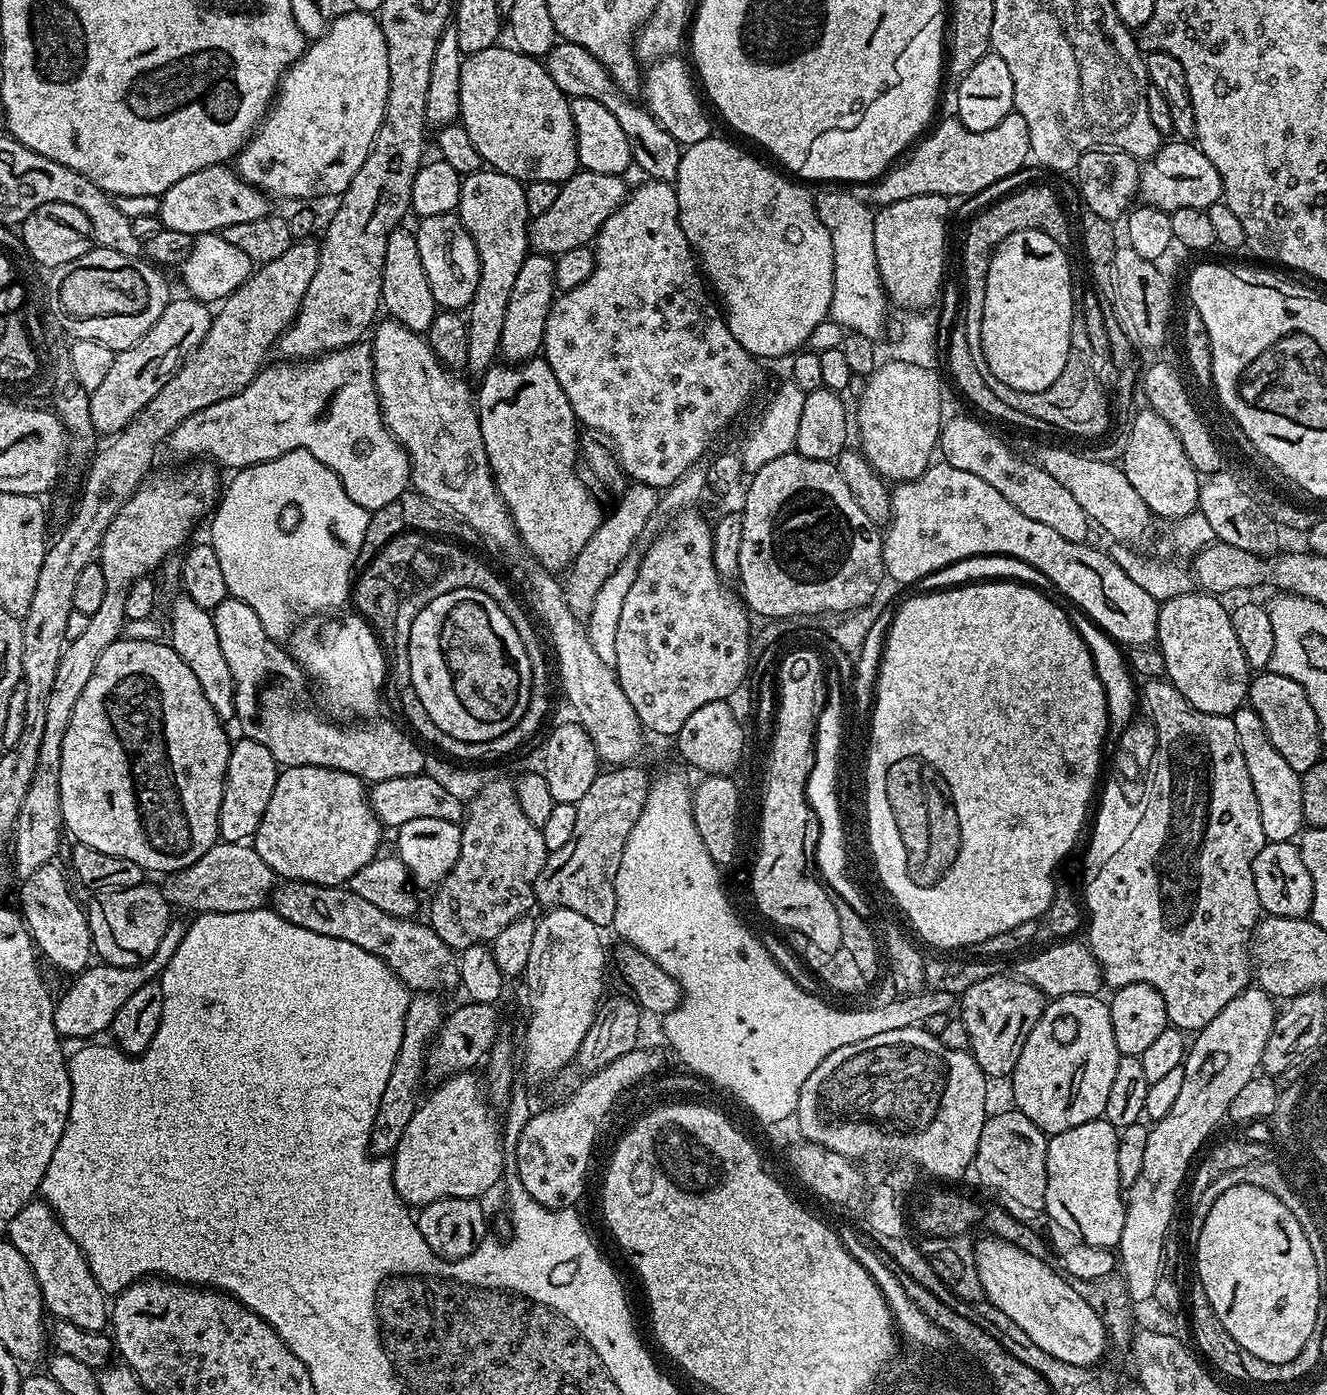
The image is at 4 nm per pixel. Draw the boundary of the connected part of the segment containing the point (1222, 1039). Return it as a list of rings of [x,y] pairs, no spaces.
[[[1249,986],[1244,989],[1242,994],[1238,994],[1230,1002],[1226,1002],[1226,1006],[1218,1013],[1218,1018],[1214,1018],[1214,1022],[1210,1022],[1210,1026],[1195,1033],[1193,1040],[1196,1041],[1193,1044],[1191,1041],[1184,1058],[1185,1077],[1182,1090],[1179,1091],[1178,1098],[1175,1099],[1170,1112],[1155,1121],[1148,1129],[1142,1171],[1138,1174],[1138,1182],[1134,1182],[1134,1186],[1127,1189],[1126,1192],[1124,1206],[1126,1222],[1122,1226],[1122,1238],[1118,1245],[1118,1268],[1124,1275],[1126,1290],[1137,1301],[1139,1301],[1138,1299],[1141,1302],[1147,1301],[1152,1295],[1154,1286],[1158,1286],[1158,1278],[1166,1255],[1164,1239],[1168,1236],[1168,1227],[1171,1226],[1172,1215],[1176,1212],[1176,1195],[1179,1194],[1180,1187],[1185,1187],[1190,1176],[1190,1169],[1193,1167],[1198,1153],[1213,1139],[1213,1137],[1211,1138],[1212,1131],[1220,1123],[1225,1123],[1228,1107],[1230,1102],[1234,1102],[1238,1090],[1242,1090],[1242,1086],[1246,1086],[1246,1082],[1250,1082],[1261,1067],[1262,1052],[1266,1049],[1267,1038],[1270,1036],[1278,1013],[1277,1006],[1272,1004],[1275,1004],[1273,997],[1269,996],[1263,988]]]

